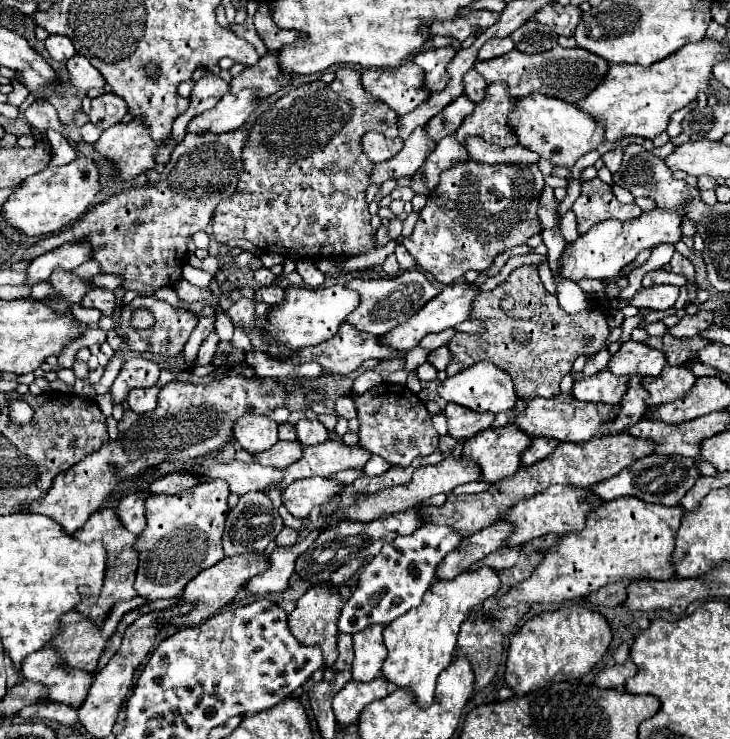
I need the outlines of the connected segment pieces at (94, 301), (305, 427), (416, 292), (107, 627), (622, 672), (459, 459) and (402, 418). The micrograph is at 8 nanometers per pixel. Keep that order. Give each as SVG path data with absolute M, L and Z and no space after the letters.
M96 287L88 295L84 295L82 305L84 307L96 307L104 315L112 315L112 311L116 309L116 293L110 289L104 289L104 287Z
M300 419L296 423L296 433L298 441L302 445L314 445L314 443L324 443L328 441L328 429L318 421L318 419Z
M418 269L404 271L402 275L392 279L354 277L346 285L360 293L360 305L346 321L352 323L356 329L372 335L386 335L386 331L390 331L392 327L398 327L398 323L406 321L410 315L414 315L414 311L418 311L418 307L424 307L424 303L428 303L438 295L438 287L426 277L426 273Z
M136 595L134 599L130 599L130 601L120 601L120 603L116 603L116 605L112 607L112 611L108 611L108 615L106 615L106 619L104 619L102 625L94 623L88 615L84 615L84 613L80 613L80 611L74 609L74 611L62 615L62 619L60 619L60 621L62 621L62 631L60 631L60 635L56 635L56 637L50 641L50 647L54 647L56 651L60 651L60 653L64 655L64 661L66 661L70 667L84 669L84 671L92 673L92 671L96 669L96 665L98 665L98 659L102 657L102 653L104 653L104 649L106 649L106 643L108 643L110 637L116 633L116 627L118 627L118 623L120 623L122 615L128 613L128 611L132 611L132 609L136 609L136 607L142 607L144 603L146 603L146 599L138 599L138 595Z
M630 659L622 665L612 665L612 667L604 665L604 669L594 677L594 685L604 689L624 689L624 681L632 677L636 671L638 669Z
M448 455L444 461L440 461L438 465L426 465L426 467L420 467L414 471L414 477L408 485L398 485L398 487L390 487L390 489L384 489L376 495L362 495L358 499L358 503L346 513L346 519L350 521L374 521L382 515L392 515L392 513L398 513L398 511L408 511L412 507L418 507L422 503L426 503L432 495L438 495L438 493L446 493L450 495L454 491L454 487L458 485L464 485L464 483L472 483L472 481L480 481L480 467L478 463L474 463L472 459L466 459L464 455Z
M380 383L364 395L354 395L360 421L360 445L374 455L384 457L390 465L410 465L416 457L426 457L438 449L438 431L430 423L426 405L406 385Z

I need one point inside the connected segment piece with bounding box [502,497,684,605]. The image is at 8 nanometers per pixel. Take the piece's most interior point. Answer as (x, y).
(626, 538)

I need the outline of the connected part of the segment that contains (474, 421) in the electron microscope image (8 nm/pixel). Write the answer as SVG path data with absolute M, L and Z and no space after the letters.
M448 403L444 413L448 419L448 433L456 439L472 439L478 431L492 427L495 420L492 412L470 411L458 403Z

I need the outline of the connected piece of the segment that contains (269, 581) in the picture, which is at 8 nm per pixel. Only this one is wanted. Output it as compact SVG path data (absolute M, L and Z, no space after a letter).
M312 529L306 539L302 539L300 543L292 545L292 547L278 547L272 555L270 555L270 563L272 567L250 579L246 589L252 593L252 595L268 595L268 593L278 593L278 591L284 591L288 587L288 579L290 575L294 573L294 563L296 563L296 557L300 553L304 553L308 549L308 543L312 543L312 539L316 539L318 535L322 533L322 529Z

